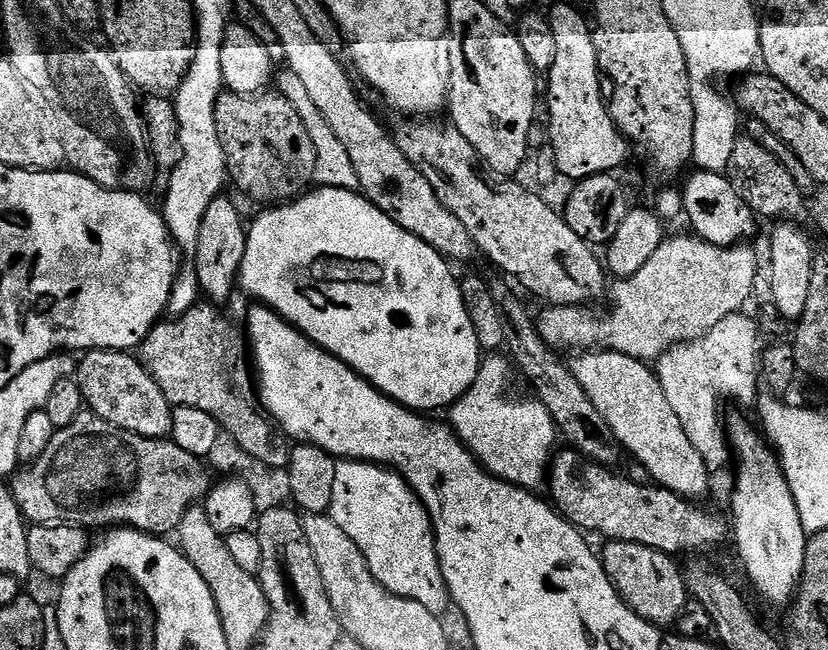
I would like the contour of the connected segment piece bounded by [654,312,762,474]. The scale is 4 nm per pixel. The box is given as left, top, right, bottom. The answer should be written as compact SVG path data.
M739 312L728 315L706 334L688 344L678 344L655 361L654 371L671 409L682 422L690 443L712 474L717 474L730 460L730 440L726 428L720 425L720 403L737 400L751 405L758 391L758 357L762 352L762 337L757 321Z

